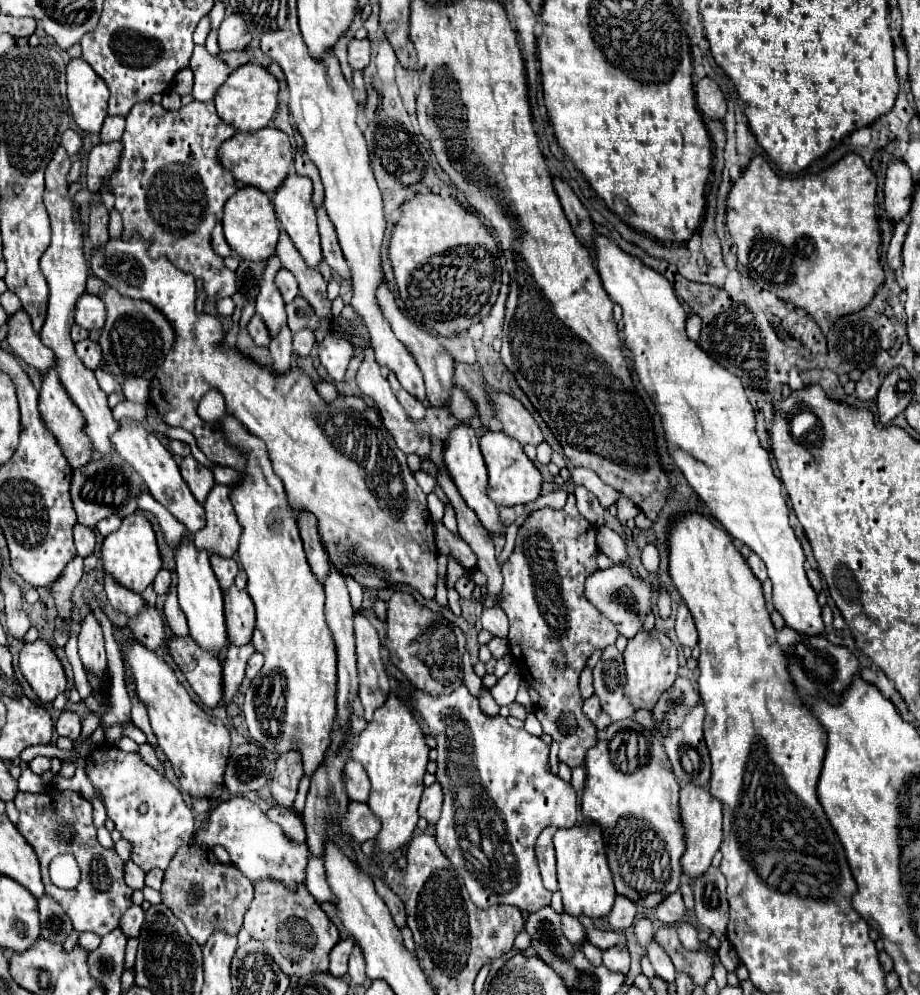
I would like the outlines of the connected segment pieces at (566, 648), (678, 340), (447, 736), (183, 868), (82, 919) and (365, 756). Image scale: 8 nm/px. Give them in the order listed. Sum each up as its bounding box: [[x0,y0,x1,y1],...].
[[499,493,617,769],[593,233,825,635],[413,685,577,913],[161,837,253,945],[15,787,133,937],[351,693,429,853]]

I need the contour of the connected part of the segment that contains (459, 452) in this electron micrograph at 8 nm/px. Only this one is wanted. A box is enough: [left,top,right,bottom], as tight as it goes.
[443,423,507,535]

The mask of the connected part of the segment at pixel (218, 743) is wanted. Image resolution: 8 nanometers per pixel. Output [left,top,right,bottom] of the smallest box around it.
[121,627,231,801]

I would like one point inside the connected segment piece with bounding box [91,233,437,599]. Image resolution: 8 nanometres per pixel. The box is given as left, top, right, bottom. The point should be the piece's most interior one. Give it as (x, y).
(339, 462)

